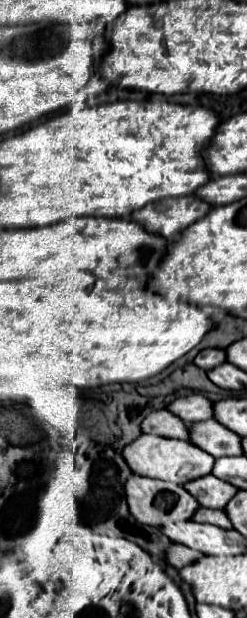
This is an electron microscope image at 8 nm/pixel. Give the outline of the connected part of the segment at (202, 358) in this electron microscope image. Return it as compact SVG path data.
M209 348L209 350L201 350L197 356L195 356L195 360L193 360L193 364L195 366L209 366L209 368L215 368L215 366L219 366L219 364L223 364L225 362L225 350L217 350L217 348Z

